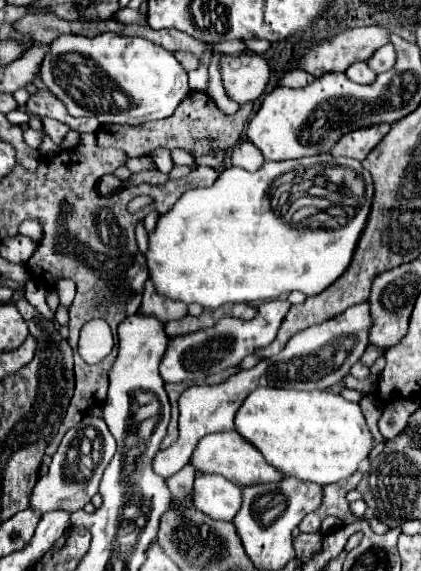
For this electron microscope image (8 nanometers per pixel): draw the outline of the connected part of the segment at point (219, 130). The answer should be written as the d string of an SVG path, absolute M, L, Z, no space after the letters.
M190 92L186 100L182 100L182 104L174 110L174 114L168 116L166 120L146 122L138 126L116 126L116 124L100 126L96 130L96 142L100 148L124 150L130 158L146 156L156 146L166 146L170 150L182 148L192 156L200 156L216 148L232 148L240 140L250 112L252 104L242 104L236 114L224 114L206 92Z

